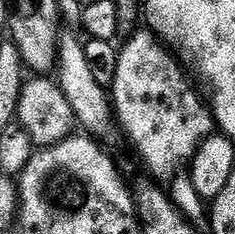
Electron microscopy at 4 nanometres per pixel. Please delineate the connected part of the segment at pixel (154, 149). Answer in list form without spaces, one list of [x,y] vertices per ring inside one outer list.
[[[148,29],[135,32],[125,48],[120,48],[111,84],[111,107],[146,169],[164,181],[172,180],[192,160],[201,140],[215,131],[213,112],[187,78],[185,68]]]

